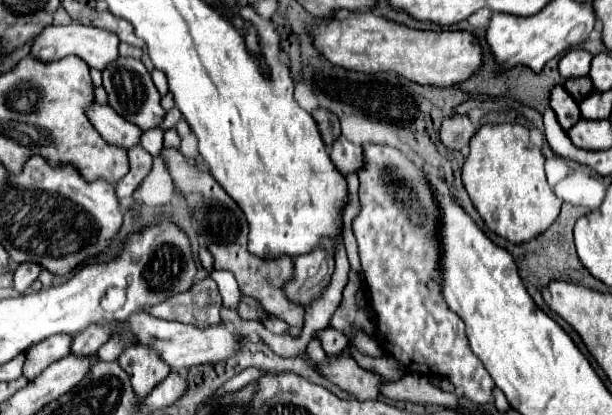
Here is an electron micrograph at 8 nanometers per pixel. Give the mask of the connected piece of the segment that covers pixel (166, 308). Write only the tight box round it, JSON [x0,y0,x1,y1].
[148,277,222,327]

